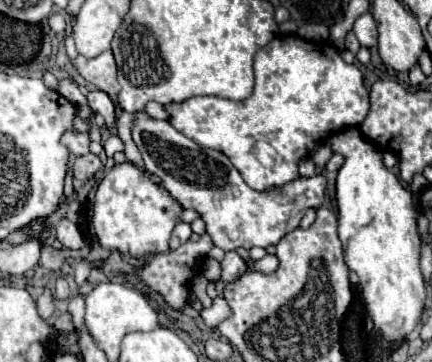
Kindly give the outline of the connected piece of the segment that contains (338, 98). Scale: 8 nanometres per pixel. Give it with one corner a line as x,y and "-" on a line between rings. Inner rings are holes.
279,35
279,37
275,37
269,45
265,45
263,49
257,51
257,55
255,55
255,91
253,91
253,95
247,97
245,101
229,101
229,99
221,99
221,97
191,97
191,99
181,101
181,103
167,103
167,105
165,105
167,121
169,121
179,133
183,133
185,137
191,137
195,143
199,143
199,145
203,145
203,147
217,149
217,151
221,151
223,155
227,155
227,157
231,159
231,163
235,165
235,169
243,175
245,183
247,183
251,189
255,189
255,191
271,191
271,189
275,189
275,187
283,187
283,185
289,183
289,181
295,181
295,177
301,177
297,165
299,165
301,159
305,159
305,157
311,155
311,151
317,147
317,141
325,141
325,139
329,139
333,133
339,133
339,131
343,131
343,129
347,129
347,127
357,127
357,125
361,125
363,119
365,119
365,115
369,113
369,93
367,93
367,89
365,89
365,85
363,85
363,75
361,75
361,71
359,71
355,65
345,63
345,61
341,59
341,55
335,51
333,45
315,45
315,43
311,43
311,41
305,41
305,39
299,39
299,37
295,39
295,37
297,37
297,35
-
261,139
265,139
265,141
275,149
275,159
273,159
273,163
259,163
259,159
257,159
257,155
255,155
255,151
253,151
253,147
255,147
255,143
261,141

